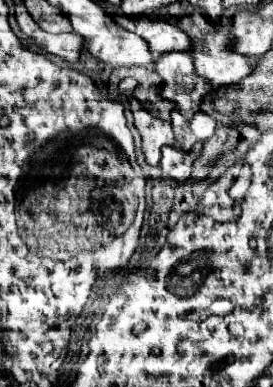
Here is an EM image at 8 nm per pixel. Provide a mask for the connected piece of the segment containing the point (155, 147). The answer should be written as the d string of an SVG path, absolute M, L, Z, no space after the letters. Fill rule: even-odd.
M129 96L130 109L134 117L135 127L138 129L142 151L150 165L158 165L160 149L164 145L174 145L174 133L171 123L153 117L143 105L134 97Z

